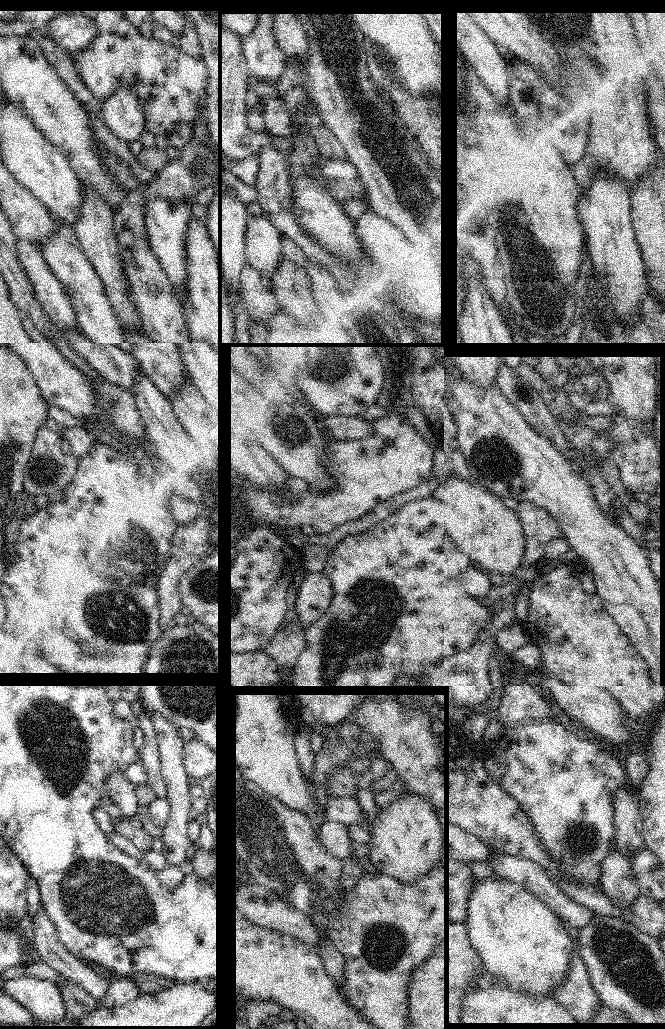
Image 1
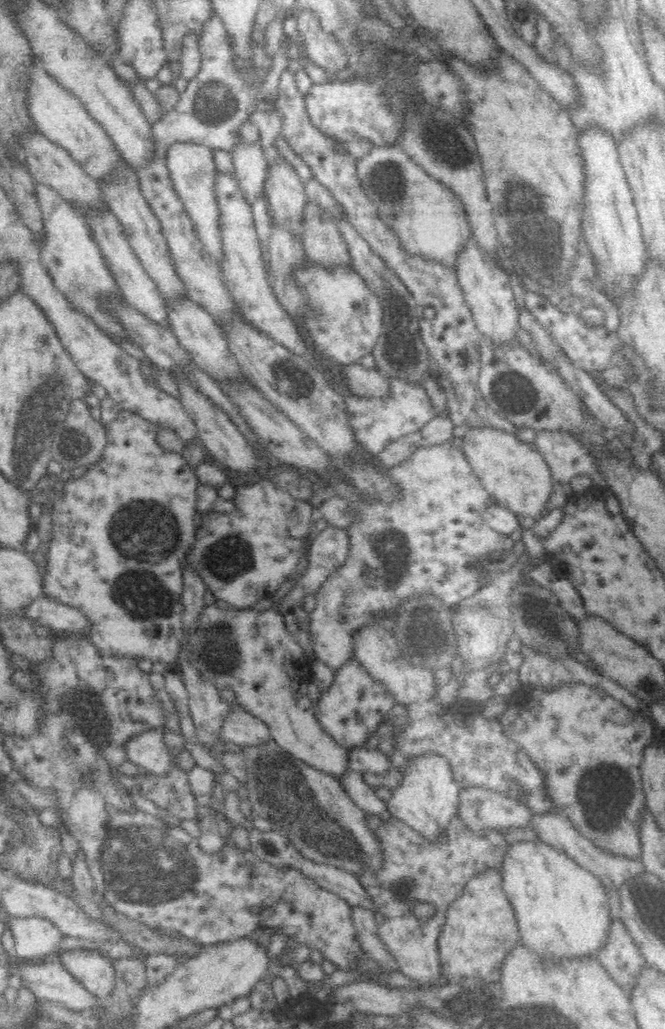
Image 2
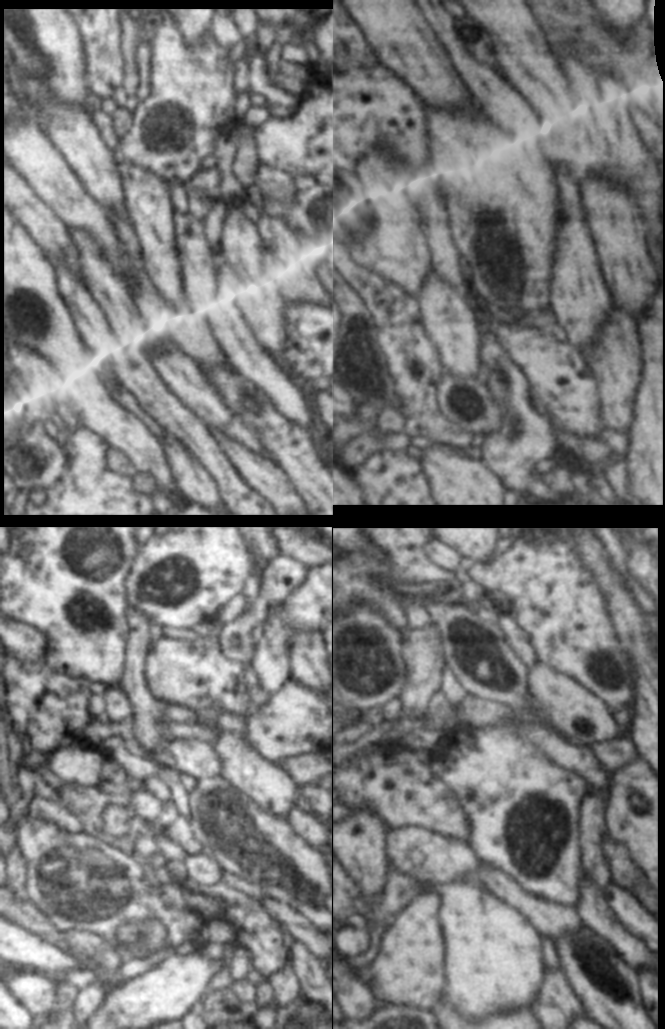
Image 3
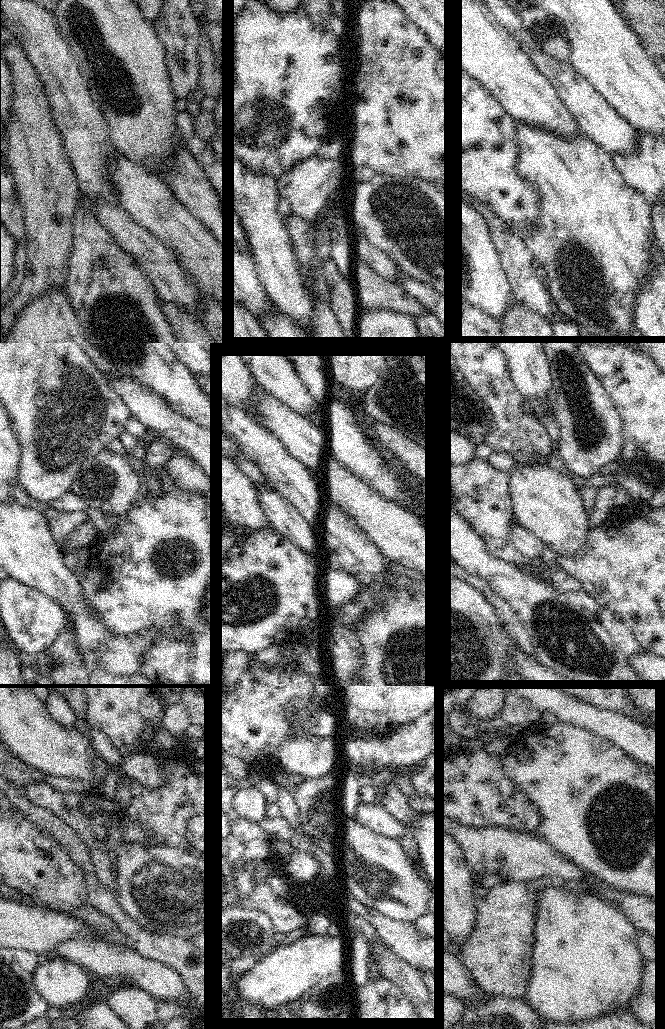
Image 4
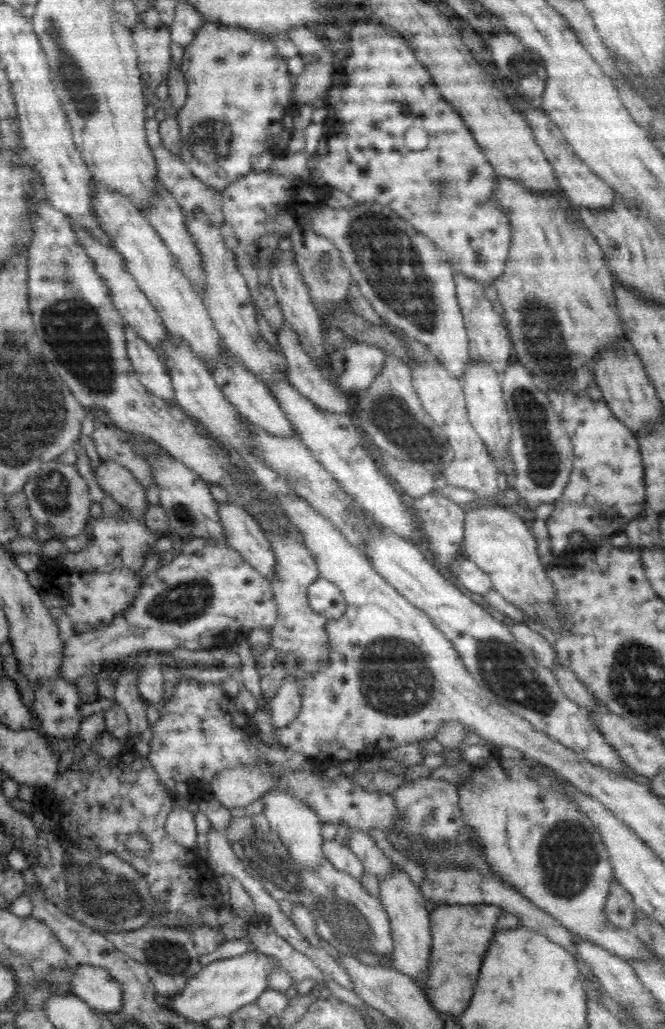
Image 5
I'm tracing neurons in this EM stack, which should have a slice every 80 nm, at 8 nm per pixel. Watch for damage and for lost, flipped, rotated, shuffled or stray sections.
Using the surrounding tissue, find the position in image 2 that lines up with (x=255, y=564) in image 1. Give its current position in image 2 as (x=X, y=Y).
(x=264, y=520)

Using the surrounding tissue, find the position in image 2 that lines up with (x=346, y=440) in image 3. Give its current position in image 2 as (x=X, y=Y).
(x=394, y=431)

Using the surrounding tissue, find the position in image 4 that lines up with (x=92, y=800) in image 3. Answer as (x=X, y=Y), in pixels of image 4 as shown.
(x=178, y=813)

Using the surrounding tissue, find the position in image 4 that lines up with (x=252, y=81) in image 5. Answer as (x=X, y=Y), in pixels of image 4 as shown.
(x=304, y=60)

